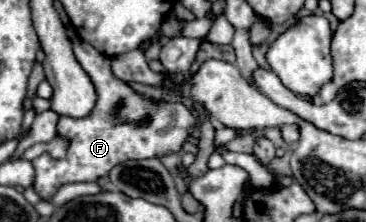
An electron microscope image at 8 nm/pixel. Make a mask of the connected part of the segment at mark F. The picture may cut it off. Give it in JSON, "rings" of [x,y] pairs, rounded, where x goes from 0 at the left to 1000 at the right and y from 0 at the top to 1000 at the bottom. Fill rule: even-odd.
{"rings":[[[205,167],[194,194],[199,194],[210,275],[221,284],[221,302],[238,320],[238,338],[254,356],[254,383],[265,392],[265,473],[232,536],[189,536],[189,527],[161,536],[156,590],[167,590],[167,608],[189,608],[194,626],[194,662],[172,716],[150,725],[150,716],[134,716],[134,698],[123,689],[90,716],[90,752],[96,752],[90,842],[123,905],[134,905],[172,824],[265,815],[270,797],[287,797],[320,734],[336,734],[352,716],[440,707],[451,689],[489,680],[538,563],[538,536],[505,473],[407,464],[363,401],[352,401],[342,374],[331,374],[303,329],[298,257],[276,248],[254,203],[232,194],[216,167]],[[320,446],[352,446],[352,464],[342,464],[331,500],[314,500]],[[331,518],[342,518],[352,554],[331,554]],[[385,518],[418,518],[418,536],[407,545],[407,572],[396,563],[385,572]]]}

